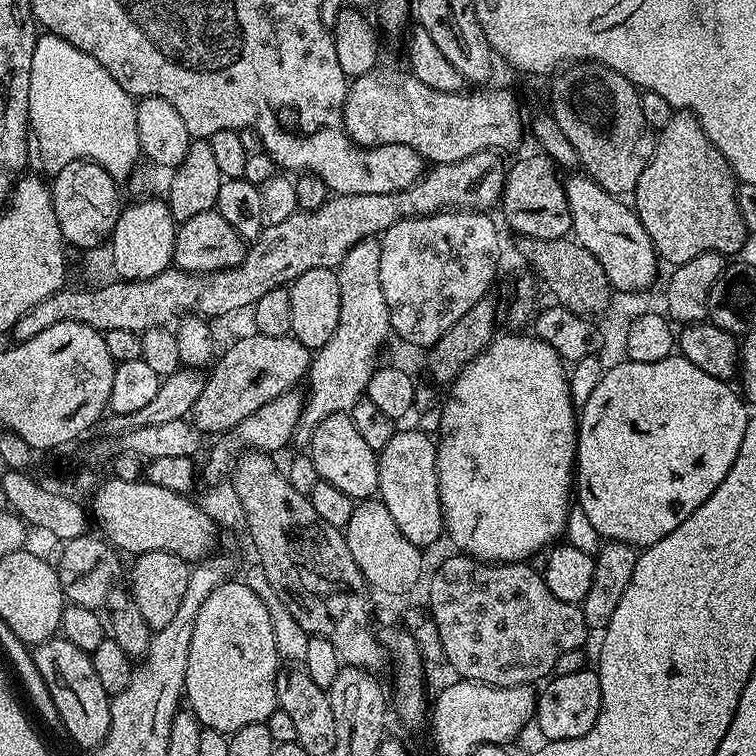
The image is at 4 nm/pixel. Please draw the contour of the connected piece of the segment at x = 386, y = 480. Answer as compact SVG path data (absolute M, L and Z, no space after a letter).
M401 427L378 453L378 498L390 510L398 530L421 550L445 535L444 515L438 494L436 440L419 427Z

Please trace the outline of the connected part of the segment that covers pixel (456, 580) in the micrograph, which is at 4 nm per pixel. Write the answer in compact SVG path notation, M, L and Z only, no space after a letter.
M455 554L456 556L448 556L436 568L436 573L432 576L432 581L428 584L428 600L426 599L426 607L432 613L434 622L438 622L438 635L442 637L442 650L444 651L444 659L447 667L452 667L456 671L455 675L461 680L476 680L479 684L493 684L494 686L518 686L519 684L535 685L536 680L543 681L545 678L551 677L556 670L556 663L562 654L567 654L569 650L575 648L583 649L584 639L590 635L590 629L586 618L582 614L580 605L571 604L570 602L562 602L558 598L554 598L554 594L550 594L550 590L546 586L543 575L539 571L536 572L531 568L528 562L485 562L476 559L475 556L467 554Z

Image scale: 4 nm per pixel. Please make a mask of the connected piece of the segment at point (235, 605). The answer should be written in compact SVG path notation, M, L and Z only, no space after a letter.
M242 582L232 583L218 586L218 590L214 590L214 594L210 594L210 598L206 598L198 610L184 679L187 707L207 731L225 734L242 730L242 726L265 723L270 714L277 711L276 673L282 664L282 657L274 642L274 626L270 626L270 614L266 606L262 606L262 598L258 598L250 586Z

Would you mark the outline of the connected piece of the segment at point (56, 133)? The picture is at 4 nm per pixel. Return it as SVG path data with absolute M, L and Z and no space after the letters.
M51 34L39 37L34 46L34 58L30 62L30 106L28 118L34 133L34 144L40 147L40 156L49 168L49 173L58 173L68 163L75 160L91 160L115 178L127 177L133 171L136 159L142 153L138 142L138 122L136 121L137 101L107 70L90 54L78 50L65 40Z

